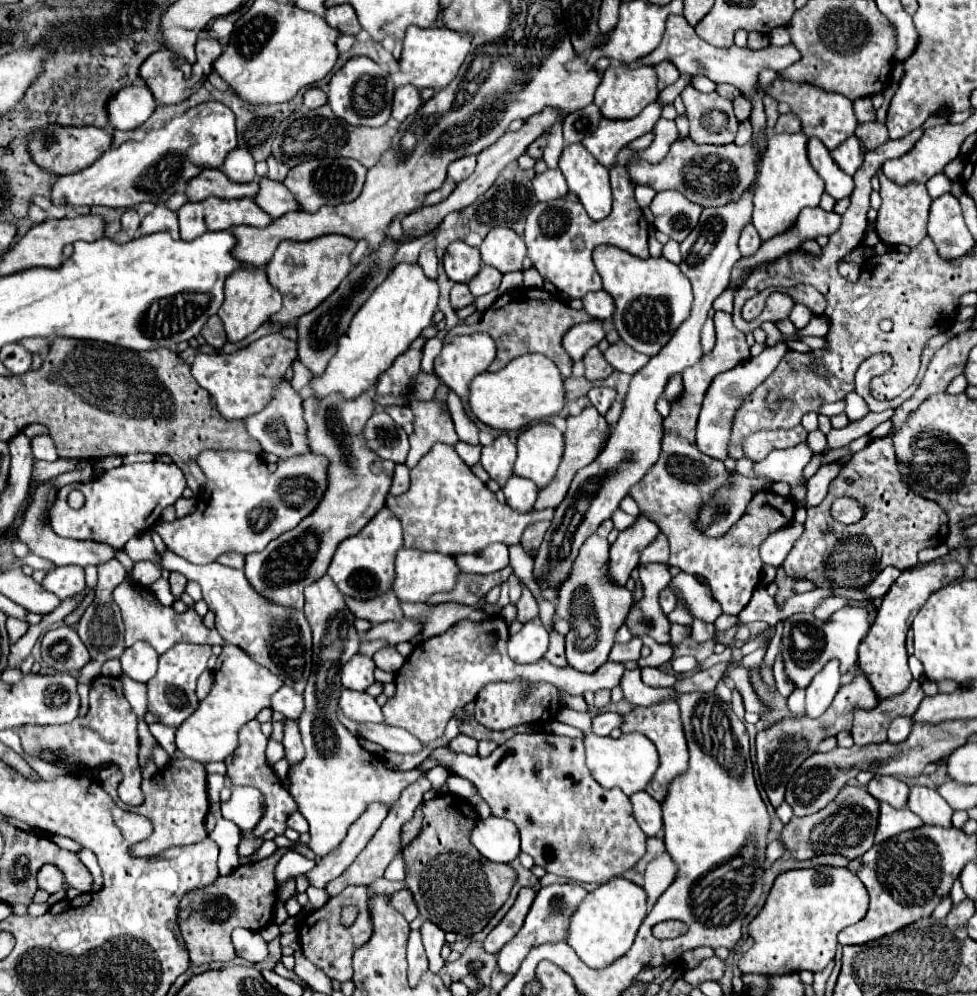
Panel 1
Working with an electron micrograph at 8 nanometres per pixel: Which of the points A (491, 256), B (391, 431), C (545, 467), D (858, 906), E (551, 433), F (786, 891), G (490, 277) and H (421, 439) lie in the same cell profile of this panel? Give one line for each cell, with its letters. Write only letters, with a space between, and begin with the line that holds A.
A
B
C E
D F
G
H

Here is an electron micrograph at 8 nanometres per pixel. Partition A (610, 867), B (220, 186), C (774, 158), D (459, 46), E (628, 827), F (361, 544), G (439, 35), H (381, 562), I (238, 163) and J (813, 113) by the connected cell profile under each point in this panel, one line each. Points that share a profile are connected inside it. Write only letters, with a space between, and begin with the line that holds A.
A E
B
C
D G
F H
I
J

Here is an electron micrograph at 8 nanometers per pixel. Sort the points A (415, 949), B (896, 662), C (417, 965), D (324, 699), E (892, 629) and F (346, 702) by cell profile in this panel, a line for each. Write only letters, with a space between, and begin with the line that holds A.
A C
B E
D
F

